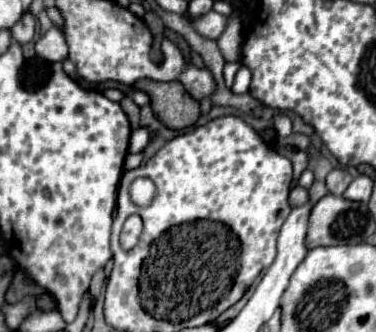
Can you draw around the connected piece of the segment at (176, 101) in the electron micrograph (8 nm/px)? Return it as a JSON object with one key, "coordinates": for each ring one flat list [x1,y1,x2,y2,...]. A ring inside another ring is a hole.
{"coordinates":[[140,79,132,85,136,91,144,91,150,97,154,115,168,129,192,127,200,117,200,103,194,101,178,81,158,83,150,79]]}

